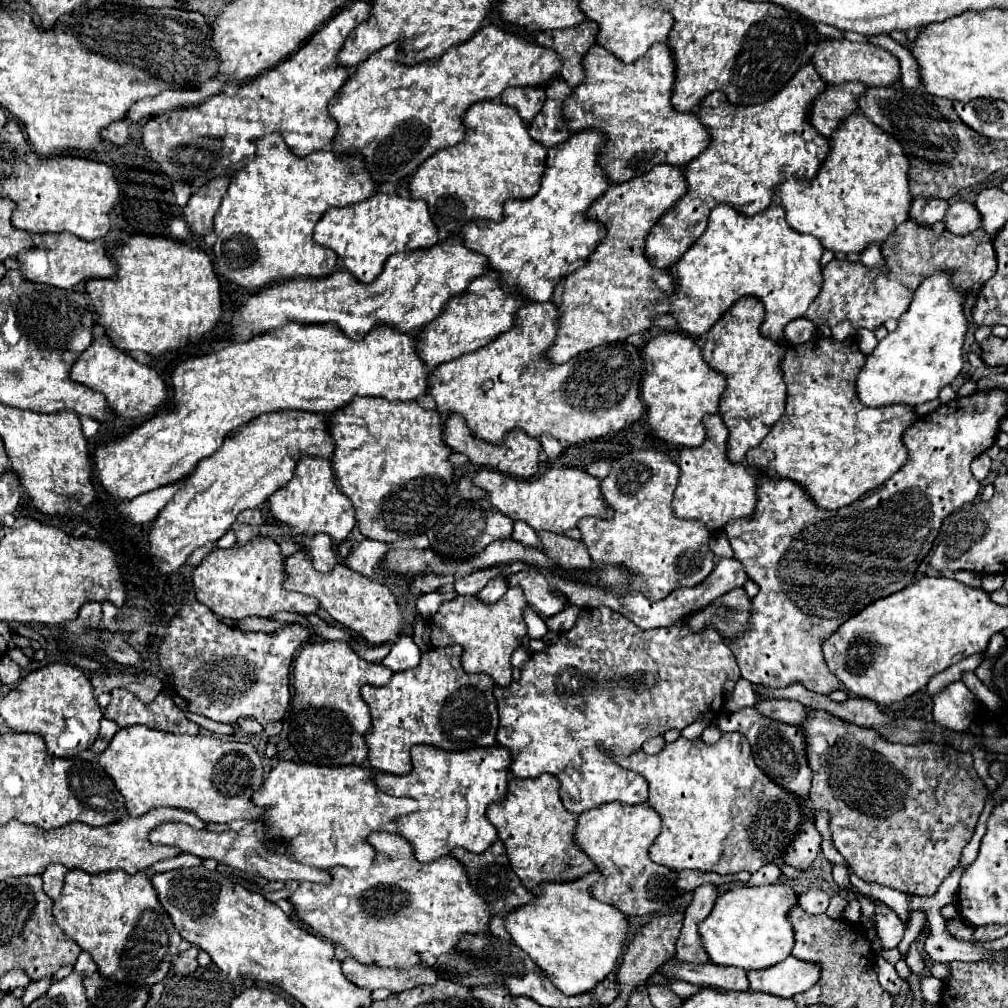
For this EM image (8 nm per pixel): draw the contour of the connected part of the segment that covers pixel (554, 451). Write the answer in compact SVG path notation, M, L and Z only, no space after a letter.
M543 434L543 436L539 438L539 442L541 442L543 452L547 454L547 458L557 458L557 456L561 454L561 450L563 450L561 442L555 440L555 438L551 438L551 436L547 436L547 434Z

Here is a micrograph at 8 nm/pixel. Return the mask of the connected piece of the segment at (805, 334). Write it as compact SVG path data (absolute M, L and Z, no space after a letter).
M801 316L801 318L793 320L785 328L785 340L789 344L803 344L803 342L811 340L813 336L815 336L815 324L807 316Z

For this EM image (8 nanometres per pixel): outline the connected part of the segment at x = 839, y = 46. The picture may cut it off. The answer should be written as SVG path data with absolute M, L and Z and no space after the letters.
M823 38L817 42L817 50L811 56L811 64L825 84L843 84L849 80L859 80L867 86L891 86L899 80L901 68L899 60L887 50L873 44L859 44L849 40L833 40Z

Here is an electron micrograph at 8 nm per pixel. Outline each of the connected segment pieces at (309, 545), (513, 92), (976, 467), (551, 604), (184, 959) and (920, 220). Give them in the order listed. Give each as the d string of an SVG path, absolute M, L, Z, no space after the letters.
M317 534L313 538L303 536L294 536L295 540L305 544L305 550L311 554L311 562L315 566L315 570L319 572L329 572L335 564L343 562L351 550L349 542L343 542L341 546L335 548L331 537L326 534Z
M507 88L501 96L501 104L511 106L517 110L521 120L531 122L535 114L543 108L545 102L545 92L541 88Z
M981 454L981 456L977 456L977 458L971 462L971 474L973 474L979 482L983 482L983 480L987 478L989 468L991 468L991 460L989 460L987 454Z
M523 570L517 574L511 574L507 578L509 586L519 586L523 594L527 596L527 602L531 608L535 608L541 616L555 616L565 608L565 600L559 594L553 594L547 580L543 580L543 574L535 570Z
M191 946L191 948L185 950L183 954L175 956L173 968L175 968L175 972L179 972L179 974L191 974L191 972L195 972L195 970L197 970L197 948Z
M913 198L913 202L911 202L911 220L915 220L921 226L933 226L935 222L939 222L945 216L947 206L949 204L945 200Z

